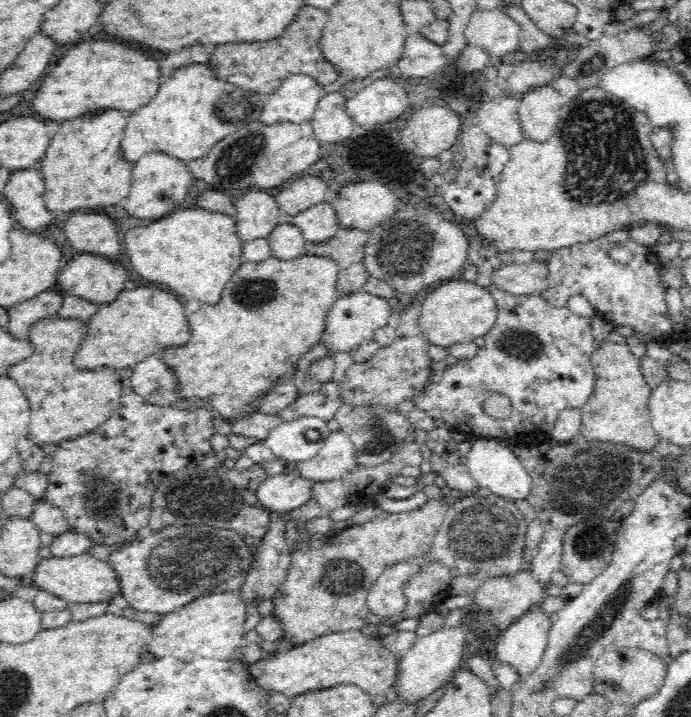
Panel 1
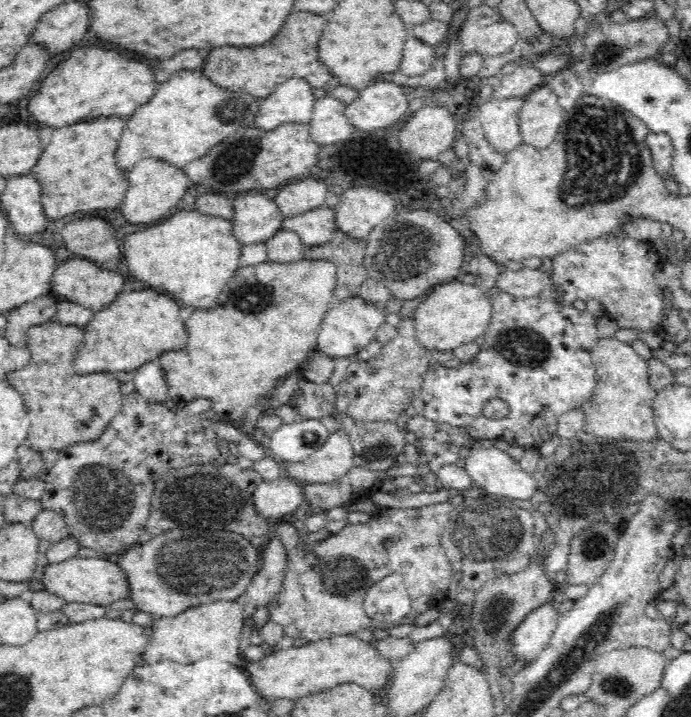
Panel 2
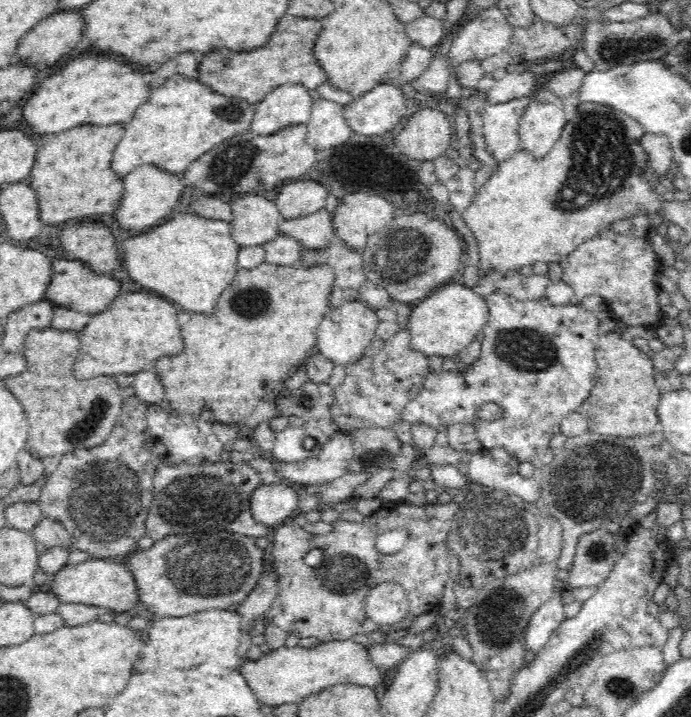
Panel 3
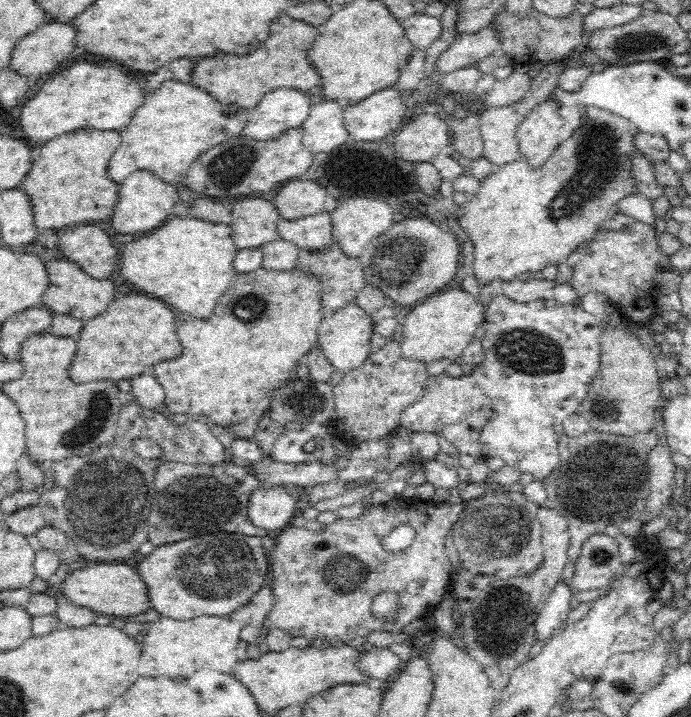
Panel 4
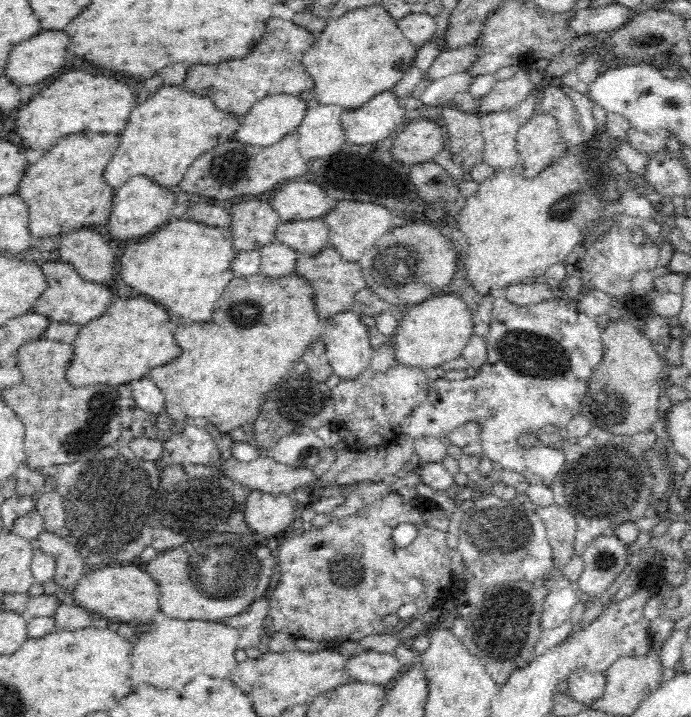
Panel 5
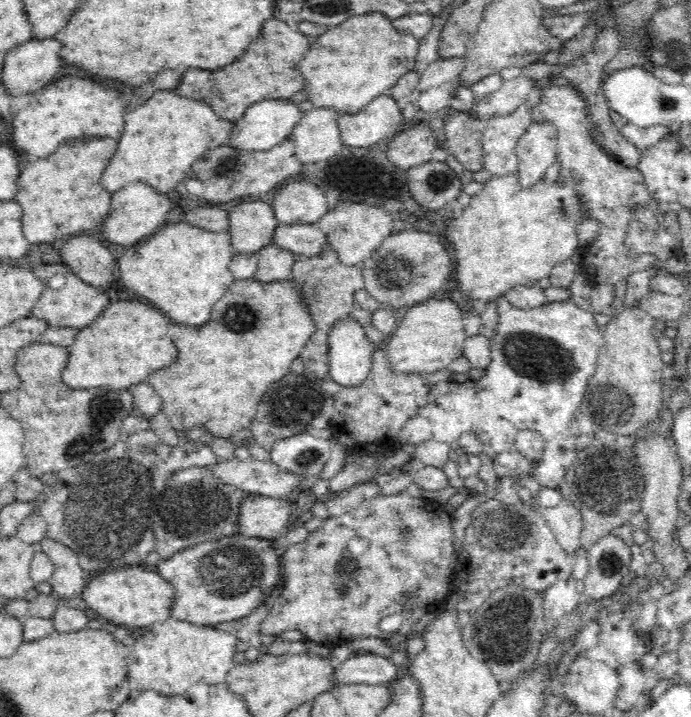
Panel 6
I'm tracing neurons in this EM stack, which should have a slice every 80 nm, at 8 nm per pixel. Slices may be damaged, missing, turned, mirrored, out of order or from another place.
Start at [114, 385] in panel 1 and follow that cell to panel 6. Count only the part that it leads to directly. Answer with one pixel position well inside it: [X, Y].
[63, 428]

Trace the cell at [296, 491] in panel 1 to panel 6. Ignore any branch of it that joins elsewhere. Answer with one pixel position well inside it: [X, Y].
[261, 517]

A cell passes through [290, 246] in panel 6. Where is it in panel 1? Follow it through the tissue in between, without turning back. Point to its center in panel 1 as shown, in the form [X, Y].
[318, 224]

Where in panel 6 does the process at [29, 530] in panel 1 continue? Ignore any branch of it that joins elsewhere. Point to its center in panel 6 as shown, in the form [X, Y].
[6, 572]

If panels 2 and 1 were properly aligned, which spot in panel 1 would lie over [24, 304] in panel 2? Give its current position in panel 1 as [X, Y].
[24, 304]

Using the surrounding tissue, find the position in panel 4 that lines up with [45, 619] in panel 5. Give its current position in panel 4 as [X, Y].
[45, 619]

